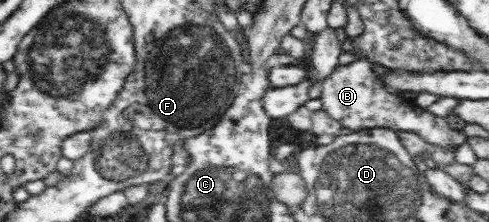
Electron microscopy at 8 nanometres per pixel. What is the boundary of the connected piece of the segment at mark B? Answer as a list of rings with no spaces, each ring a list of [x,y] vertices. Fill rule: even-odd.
[[[364,59],[339,64],[338,69],[324,78],[320,99],[327,114],[351,131],[371,126],[382,126],[397,132],[412,131],[440,148],[456,149],[466,142],[466,134],[452,128],[447,118],[438,117],[428,109],[416,106],[414,100],[410,101],[378,82],[373,65]]]

